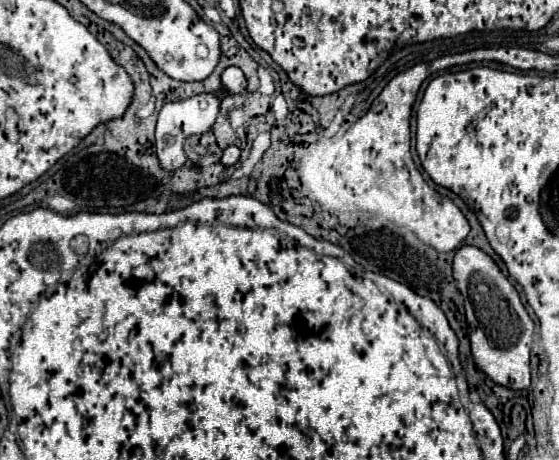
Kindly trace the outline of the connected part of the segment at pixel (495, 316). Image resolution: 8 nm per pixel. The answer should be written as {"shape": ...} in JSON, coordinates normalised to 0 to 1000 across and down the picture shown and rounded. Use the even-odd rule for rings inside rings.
{"shape":[[[826,535],[812,557],[812,609],[830,643],[834,696],[841,709],[841,752],[852,796],[869,809],[887,835],[916,848],[948,839],[948,757],[955,696],[941,678],[927,630],[902,600],[894,578],[859,539]]]}

